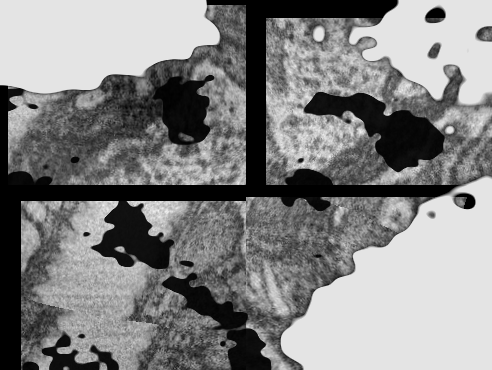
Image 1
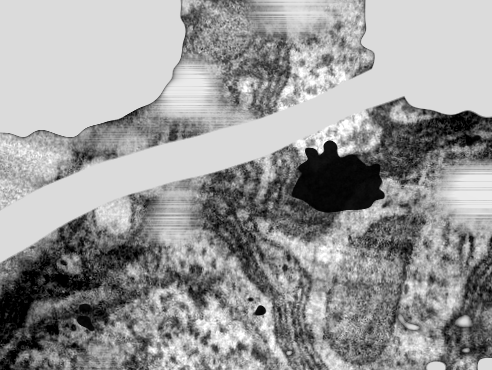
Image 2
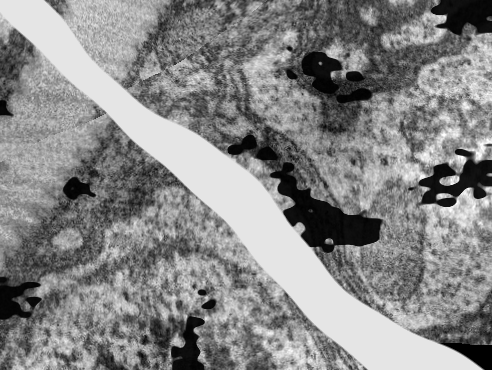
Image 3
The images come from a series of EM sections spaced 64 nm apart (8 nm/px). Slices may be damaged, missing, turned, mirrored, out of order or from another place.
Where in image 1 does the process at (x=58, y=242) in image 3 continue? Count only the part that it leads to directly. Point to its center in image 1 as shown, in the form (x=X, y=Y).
(x=88, y=100)

